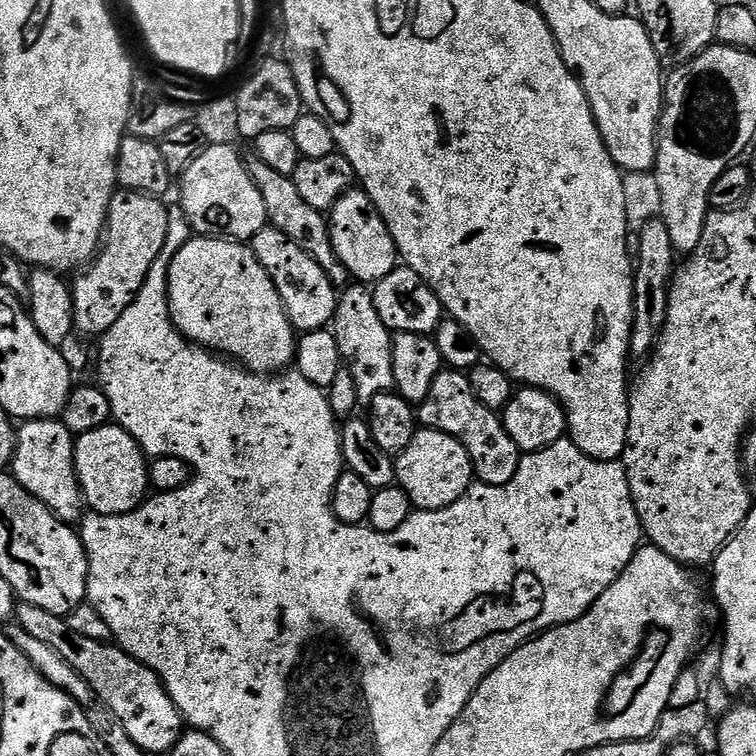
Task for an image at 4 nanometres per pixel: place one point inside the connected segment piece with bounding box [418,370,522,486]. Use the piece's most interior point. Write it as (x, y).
(452, 408)

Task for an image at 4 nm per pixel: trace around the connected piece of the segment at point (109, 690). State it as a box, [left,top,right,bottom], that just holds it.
[14,603,186,754]

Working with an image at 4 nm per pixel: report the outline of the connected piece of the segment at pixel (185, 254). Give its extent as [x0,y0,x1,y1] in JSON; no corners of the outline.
[168,236,298,374]

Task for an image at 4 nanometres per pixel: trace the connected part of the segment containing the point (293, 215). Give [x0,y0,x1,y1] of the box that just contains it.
[247,158,350,285]

